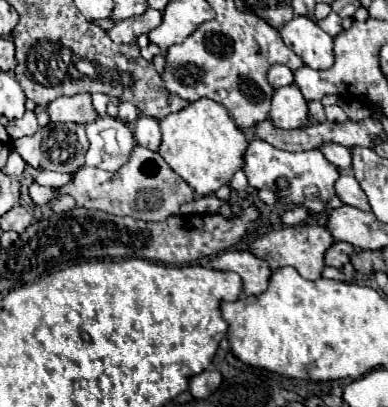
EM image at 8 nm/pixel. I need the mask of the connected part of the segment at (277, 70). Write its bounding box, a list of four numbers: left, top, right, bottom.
[269,65,293,89]

